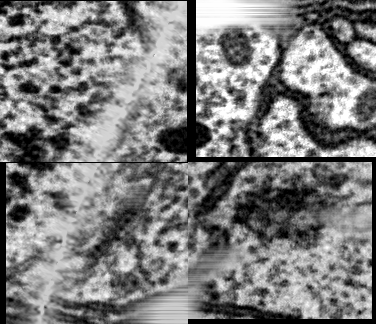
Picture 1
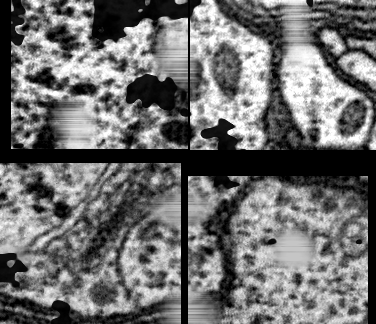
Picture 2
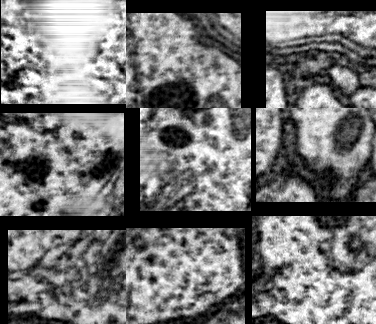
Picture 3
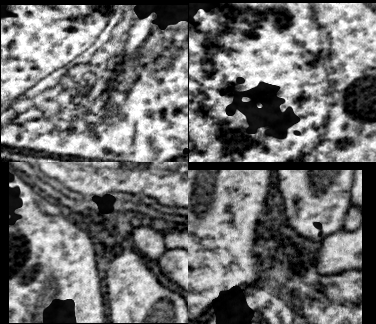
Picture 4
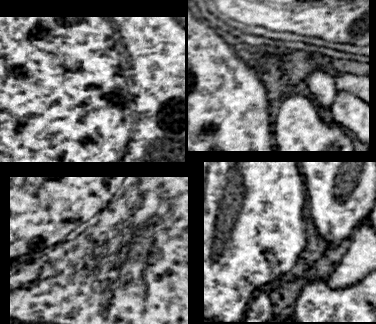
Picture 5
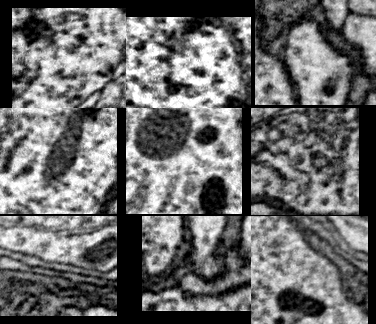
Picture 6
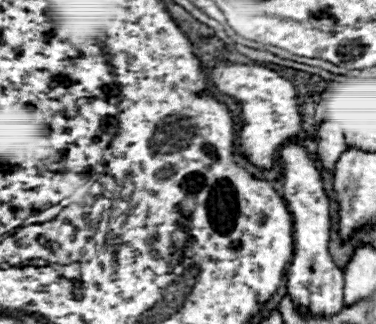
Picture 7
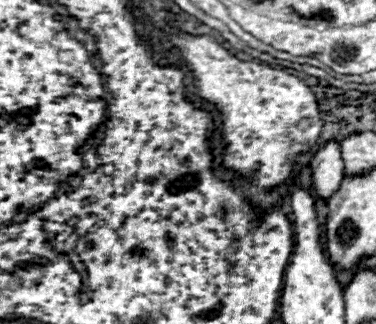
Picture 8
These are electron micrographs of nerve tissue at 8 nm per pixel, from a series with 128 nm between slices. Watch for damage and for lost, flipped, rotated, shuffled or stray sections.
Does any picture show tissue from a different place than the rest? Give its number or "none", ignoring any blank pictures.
none

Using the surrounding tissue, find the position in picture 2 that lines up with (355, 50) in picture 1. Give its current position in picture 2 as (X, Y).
(346, 49)

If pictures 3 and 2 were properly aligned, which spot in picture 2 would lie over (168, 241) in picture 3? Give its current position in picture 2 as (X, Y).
(168, 229)

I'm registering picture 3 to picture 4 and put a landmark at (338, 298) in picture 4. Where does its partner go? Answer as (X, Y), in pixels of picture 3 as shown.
(353, 290)

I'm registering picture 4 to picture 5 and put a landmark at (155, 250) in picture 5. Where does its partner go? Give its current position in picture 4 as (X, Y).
(146, 79)

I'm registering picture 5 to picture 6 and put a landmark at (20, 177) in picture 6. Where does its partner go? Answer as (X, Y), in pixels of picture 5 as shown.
(164, 301)

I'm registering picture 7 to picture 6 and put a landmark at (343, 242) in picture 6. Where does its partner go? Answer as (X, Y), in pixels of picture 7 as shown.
(226, 27)

